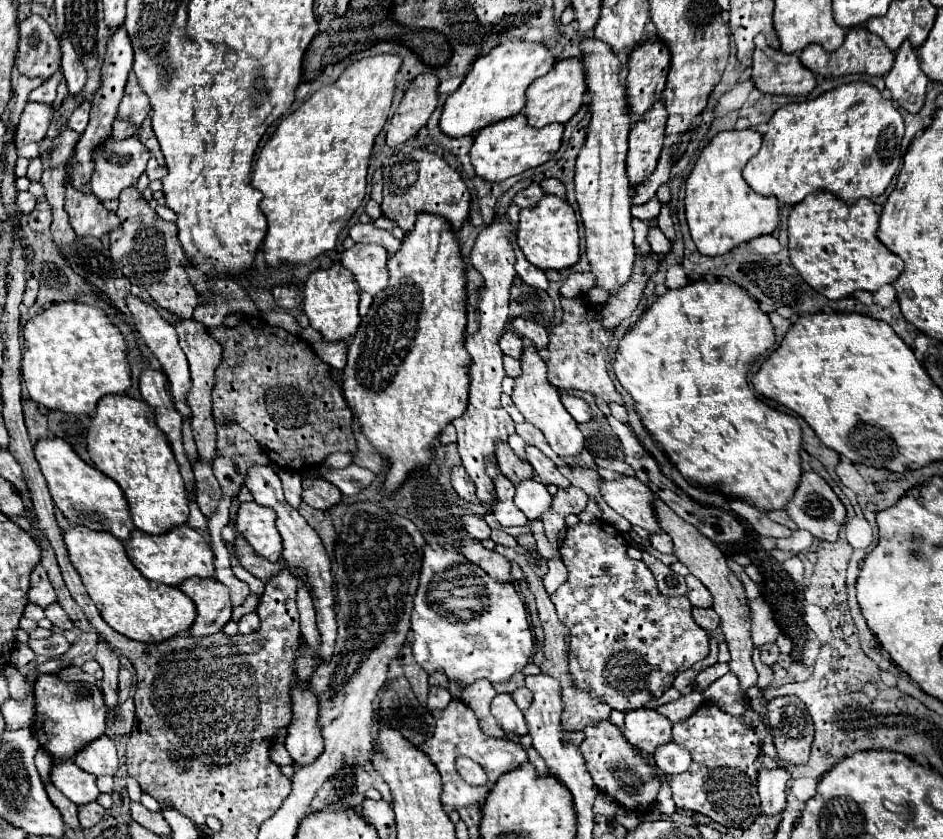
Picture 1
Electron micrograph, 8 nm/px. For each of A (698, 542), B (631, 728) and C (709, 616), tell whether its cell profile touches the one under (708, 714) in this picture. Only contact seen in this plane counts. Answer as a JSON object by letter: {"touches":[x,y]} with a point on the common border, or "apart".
{"A":{"touches":[746,724]},"B":{"touches":[671,731]},"C":"apart"}

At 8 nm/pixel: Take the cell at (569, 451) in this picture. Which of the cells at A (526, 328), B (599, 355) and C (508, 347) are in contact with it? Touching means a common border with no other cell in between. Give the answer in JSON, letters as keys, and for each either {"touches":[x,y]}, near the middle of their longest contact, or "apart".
{"A":{"touches":[531,343]},"B":{"touches":[547,369]},"C":{"touches":[523,349]}}

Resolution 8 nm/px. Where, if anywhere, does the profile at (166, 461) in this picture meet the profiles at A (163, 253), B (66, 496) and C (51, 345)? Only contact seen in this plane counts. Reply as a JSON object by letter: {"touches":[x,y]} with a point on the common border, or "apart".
{"A":"apart","B":{"touches":[120,488]},"C":{"touches":[103,396]}}

